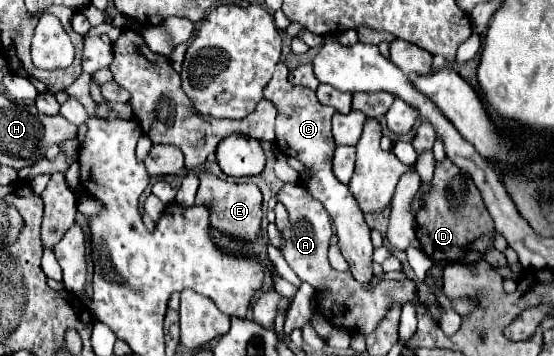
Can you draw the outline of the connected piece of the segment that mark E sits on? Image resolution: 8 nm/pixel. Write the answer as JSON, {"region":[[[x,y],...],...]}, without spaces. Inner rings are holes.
{"region":[[[211,173],[199,175],[199,189],[195,205],[205,205],[211,209],[211,225],[219,231],[227,231],[235,237],[241,237],[245,241],[253,241],[259,237],[259,225],[261,225],[261,191],[253,183],[227,183],[217,179]]]}

